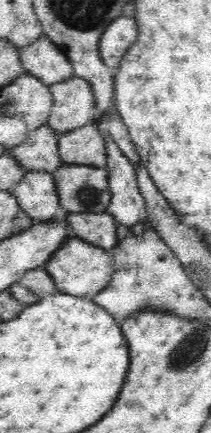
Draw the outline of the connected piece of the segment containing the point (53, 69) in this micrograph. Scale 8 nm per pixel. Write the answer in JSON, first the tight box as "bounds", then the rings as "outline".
{"bounds":[19,35,75,86],"outline":[[[46,35],[19,50],[25,74],[37,77],[42,84],[53,86],[75,77],[72,62]]]}

